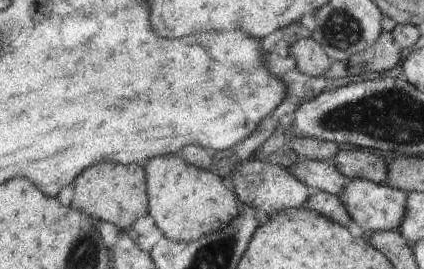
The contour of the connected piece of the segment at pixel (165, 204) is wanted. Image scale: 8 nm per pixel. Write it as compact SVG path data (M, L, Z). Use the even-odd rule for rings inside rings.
M166 156L152 158L146 172L149 215L168 240L187 243L200 239L226 226L238 214L235 194L224 186L215 169L194 168L178 156Z

